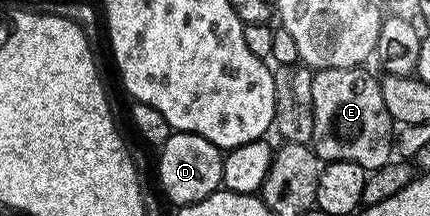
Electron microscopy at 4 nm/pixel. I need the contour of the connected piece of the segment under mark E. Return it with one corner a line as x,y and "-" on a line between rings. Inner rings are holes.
322,68
313,71
313,138
311,147
316,149
321,161
337,160
354,162
362,166
365,173
377,172
379,168
388,168
388,159
392,156
392,129
394,123
380,90
381,81
370,73
358,68

